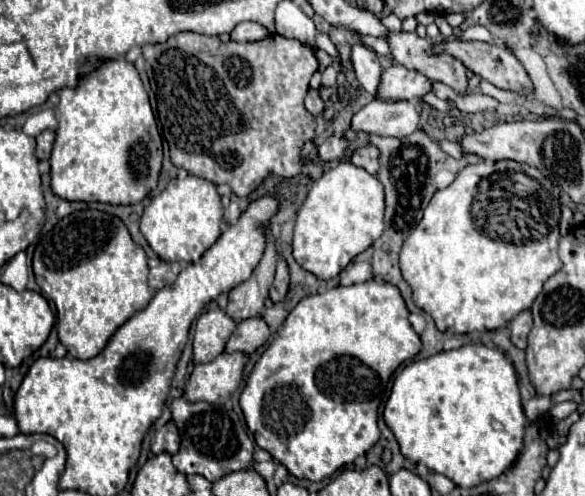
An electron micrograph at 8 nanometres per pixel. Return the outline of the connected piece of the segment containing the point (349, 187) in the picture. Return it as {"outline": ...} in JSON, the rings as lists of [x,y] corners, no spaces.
{"outline":[[[349,161],[339,163],[337,167],[325,171],[319,181],[313,183],[307,199],[303,201],[297,221],[295,221],[295,231],[293,231],[293,257],[295,261],[309,273],[313,273],[317,279],[333,279],[337,277],[349,263],[355,259],[359,253],[363,253],[375,239],[381,237],[383,233],[383,211],[385,211],[385,201],[383,201],[383,185],[375,175],[369,175],[365,169],[355,167]]]}

